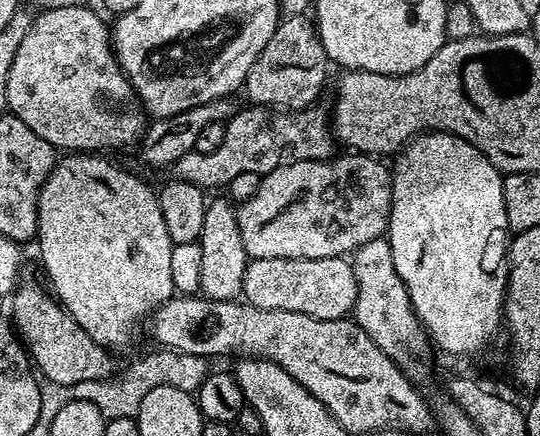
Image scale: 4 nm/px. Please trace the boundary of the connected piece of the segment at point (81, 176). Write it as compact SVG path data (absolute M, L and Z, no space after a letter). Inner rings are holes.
M78 151L55 164L53 171L48 175L48 179L42 185L42 190L38 196L38 236L36 246L42 252L42 265L46 268L46 277L50 280L49 288L59 305L88 331L96 343L107 350L115 351L121 345L126 345L134 337L134 332L138 329L138 324L145 322L151 313L155 313L169 297L175 296L174 284L172 283L172 247L174 242L168 235L168 227L164 227L164 215L160 215L160 203L158 194L152 188L149 189L140 178L134 173L129 173L126 169L121 169L118 165L113 165L106 158L106 155L95 155L90 151Z

